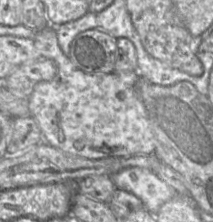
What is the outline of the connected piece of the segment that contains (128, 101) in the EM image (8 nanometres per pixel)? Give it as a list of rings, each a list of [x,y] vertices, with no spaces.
[[[54,26],[38,30],[34,42],[42,58],[56,65],[55,76],[37,83],[28,98],[30,115],[37,122],[45,143],[87,159],[154,153],[155,130],[137,92],[139,75],[136,72],[89,74],[79,70],[59,46]]]

